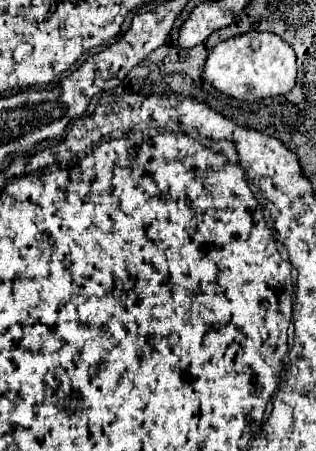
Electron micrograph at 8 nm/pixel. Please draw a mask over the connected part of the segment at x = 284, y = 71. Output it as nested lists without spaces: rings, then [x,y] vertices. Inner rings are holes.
[[[248,32],[220,42],[206,60],[204,78],[222,94],[238,100],[260,100],[280,96],[296,84],[296,52],[272,32]]]

